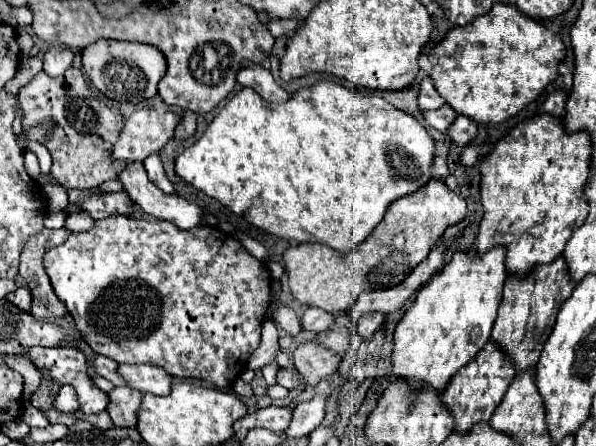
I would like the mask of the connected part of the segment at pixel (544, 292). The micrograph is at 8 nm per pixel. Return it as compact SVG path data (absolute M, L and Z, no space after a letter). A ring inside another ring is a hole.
M562 256L556 258L552 264L536 266L536 270L532 270L524 278L508 276L508 280L504 284L502 302L498 306L498 318L492 328L492 340L510 358L510 362L514 364L518 374L522 374L538 364L542 346L554 328L556 314L558 314L560 306L570 298L574 286L576 284L570 280L566 262Z

